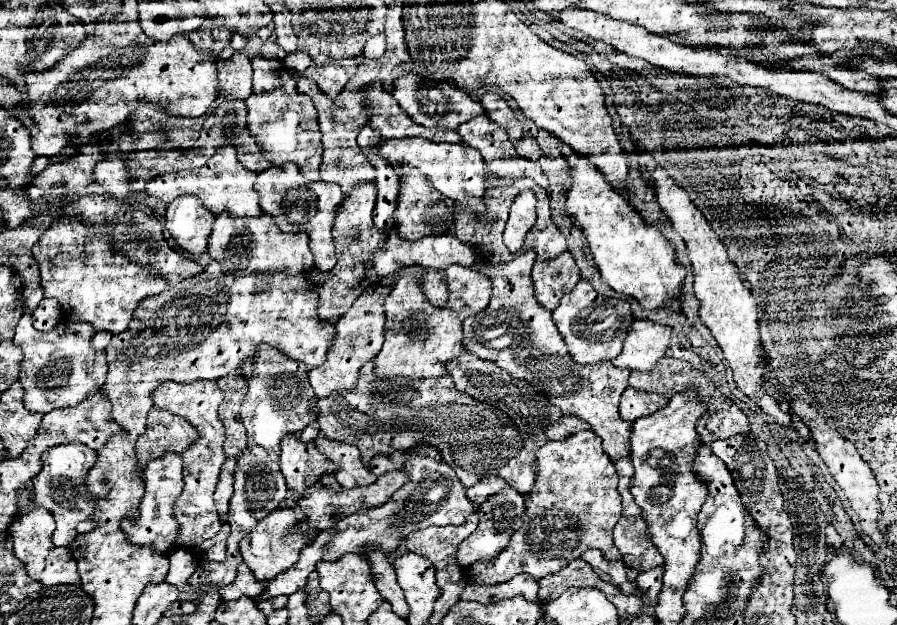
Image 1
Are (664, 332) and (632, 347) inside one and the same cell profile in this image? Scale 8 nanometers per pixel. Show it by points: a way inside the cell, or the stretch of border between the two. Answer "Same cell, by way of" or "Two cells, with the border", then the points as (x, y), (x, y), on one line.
Same cell, by way of (648, 337)

